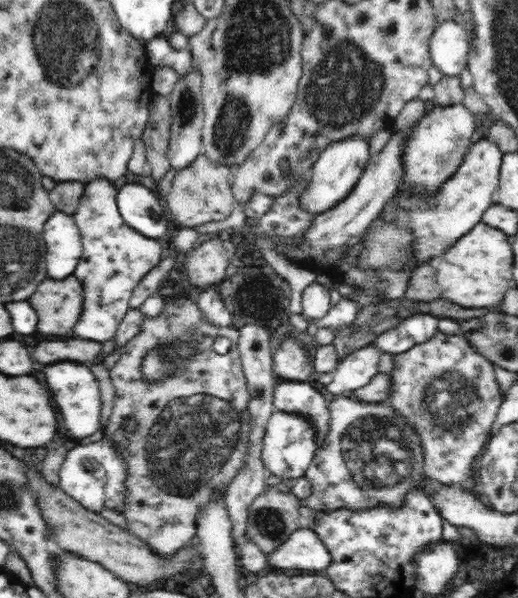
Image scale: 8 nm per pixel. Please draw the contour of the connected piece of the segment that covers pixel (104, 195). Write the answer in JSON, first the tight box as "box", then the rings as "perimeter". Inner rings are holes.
{"box":[71,179,166,343],"perimeter":[[[91,179],[85,183],[73,215],[82,241],[82,256],[74,274],[83,284],[84,302],[71,336],[101,343],[113,340],[129,309],[132,291],[159,265],[166,253],[162,241],[146,238],[129,227],[119,211],[117,192],[113,180]]]}

